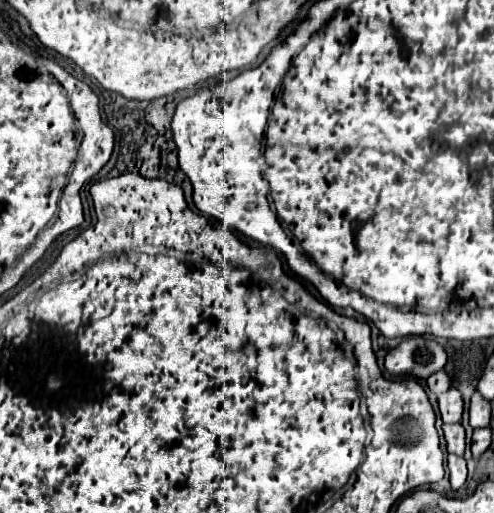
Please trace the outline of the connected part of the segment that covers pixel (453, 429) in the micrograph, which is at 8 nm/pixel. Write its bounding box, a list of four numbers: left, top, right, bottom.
[443,424,465,456]

